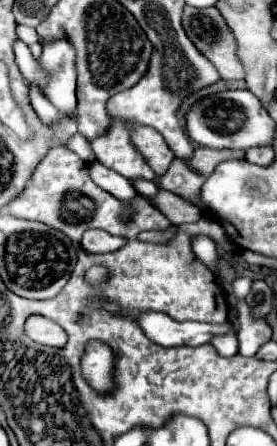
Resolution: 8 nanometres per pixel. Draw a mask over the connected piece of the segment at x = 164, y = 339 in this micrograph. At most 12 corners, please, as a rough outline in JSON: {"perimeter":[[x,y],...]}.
{"perimeter":[[142,313],[140,327],[164,347],[206,345],[232,333],[232,323],[174,321],[164,313]]}

